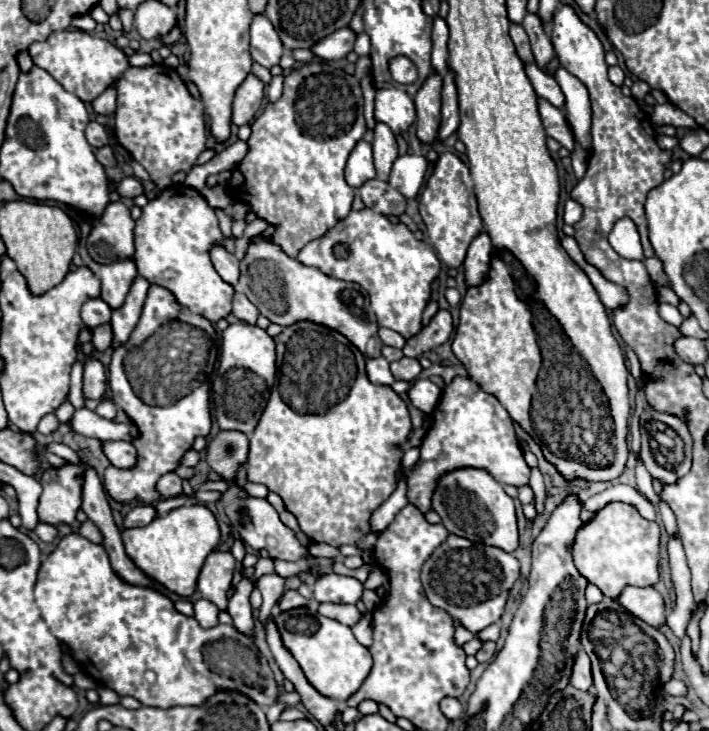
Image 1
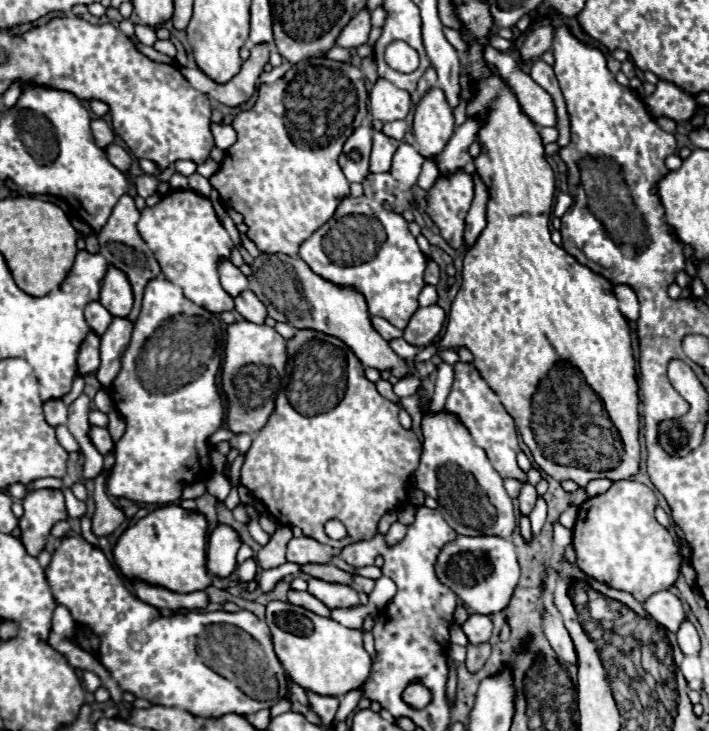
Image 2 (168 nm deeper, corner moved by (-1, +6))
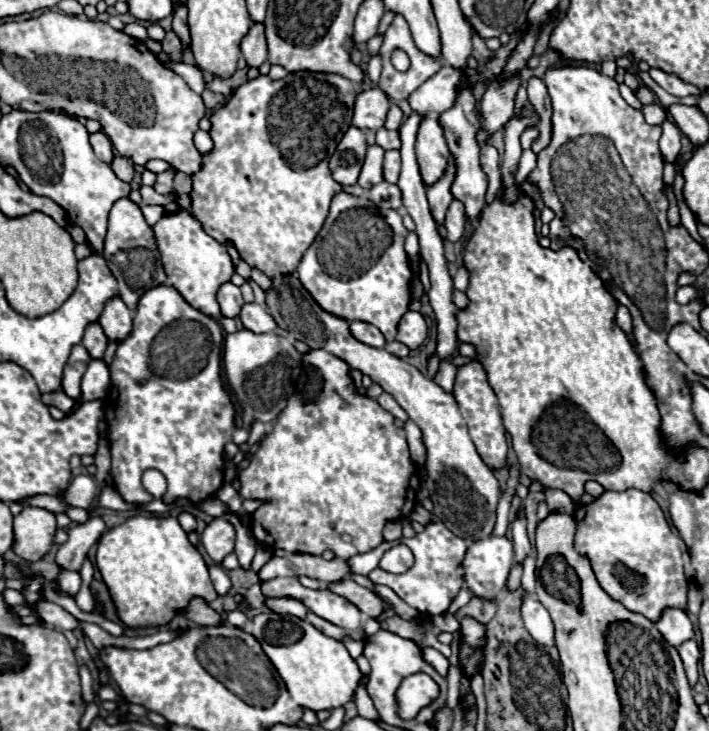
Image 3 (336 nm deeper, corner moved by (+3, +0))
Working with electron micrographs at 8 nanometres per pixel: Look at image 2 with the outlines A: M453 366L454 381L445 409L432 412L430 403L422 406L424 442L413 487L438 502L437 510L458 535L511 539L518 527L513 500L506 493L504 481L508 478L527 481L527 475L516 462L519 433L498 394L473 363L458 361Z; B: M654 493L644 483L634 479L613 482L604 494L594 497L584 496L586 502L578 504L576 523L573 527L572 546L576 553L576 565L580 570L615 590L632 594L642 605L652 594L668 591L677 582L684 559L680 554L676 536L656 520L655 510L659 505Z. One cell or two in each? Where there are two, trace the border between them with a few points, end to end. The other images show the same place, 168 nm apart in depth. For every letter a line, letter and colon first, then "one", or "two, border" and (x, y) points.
A: two, border (445, 408), (469, 431), (473, 440), (485, 453), (492, 467), (504, 479)
B: one

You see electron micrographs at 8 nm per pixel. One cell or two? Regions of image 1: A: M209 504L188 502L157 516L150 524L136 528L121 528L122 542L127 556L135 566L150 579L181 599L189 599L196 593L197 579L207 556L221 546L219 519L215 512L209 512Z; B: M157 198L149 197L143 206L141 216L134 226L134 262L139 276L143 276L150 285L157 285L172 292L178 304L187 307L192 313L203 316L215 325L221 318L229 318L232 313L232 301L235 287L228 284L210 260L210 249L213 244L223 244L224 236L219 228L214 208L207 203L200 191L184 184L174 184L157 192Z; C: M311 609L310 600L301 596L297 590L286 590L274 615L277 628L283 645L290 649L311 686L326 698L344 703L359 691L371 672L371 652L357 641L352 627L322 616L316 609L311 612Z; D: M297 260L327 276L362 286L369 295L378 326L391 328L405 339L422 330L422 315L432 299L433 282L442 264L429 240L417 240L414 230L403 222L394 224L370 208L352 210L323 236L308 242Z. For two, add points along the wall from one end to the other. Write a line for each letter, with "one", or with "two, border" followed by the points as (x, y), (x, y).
A: one
B: one
C: two, border (309, 606), (292, 607), (277, 611)
D: one

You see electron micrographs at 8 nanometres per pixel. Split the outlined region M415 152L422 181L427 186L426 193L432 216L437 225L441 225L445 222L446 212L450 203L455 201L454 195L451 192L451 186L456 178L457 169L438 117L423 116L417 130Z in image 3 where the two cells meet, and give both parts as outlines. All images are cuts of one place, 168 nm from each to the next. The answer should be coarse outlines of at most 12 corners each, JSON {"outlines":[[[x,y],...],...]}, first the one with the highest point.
{"outlines":[[[423,116],[415,152],[428,187],[452,157],[438,117]],[[451,157],[444,174],[426,189],[437,225],[445,222],[455,201],[451,186],[456,163]]]}

